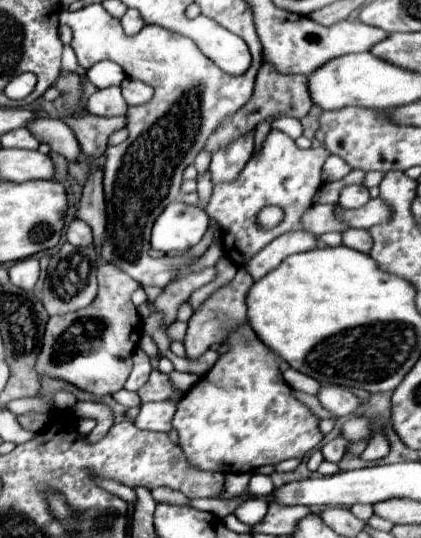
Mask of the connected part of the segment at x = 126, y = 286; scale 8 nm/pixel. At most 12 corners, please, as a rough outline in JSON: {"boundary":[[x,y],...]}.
{"boundary":[[98,267],[98,297],[50,317],[38,375],[96,397],[132,371],[142,319],[130,275]]}

